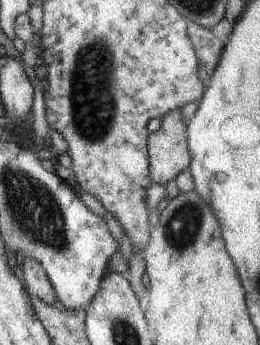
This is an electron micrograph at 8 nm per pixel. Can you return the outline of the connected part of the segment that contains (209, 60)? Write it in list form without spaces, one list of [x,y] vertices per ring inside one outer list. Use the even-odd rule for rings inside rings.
[[[190,22],[187,29],[196,58],[204,63],[203,75],[211,76],[216,69],[217,59],[224,49],[224,44],[215,39],[211,31],[204,27]]]

